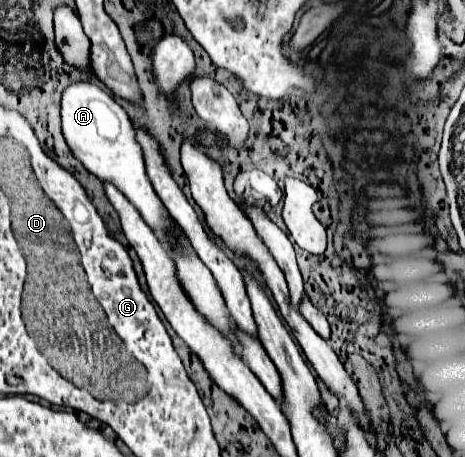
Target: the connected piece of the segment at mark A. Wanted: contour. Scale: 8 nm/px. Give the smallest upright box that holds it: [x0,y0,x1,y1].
[62,82,176,250]

